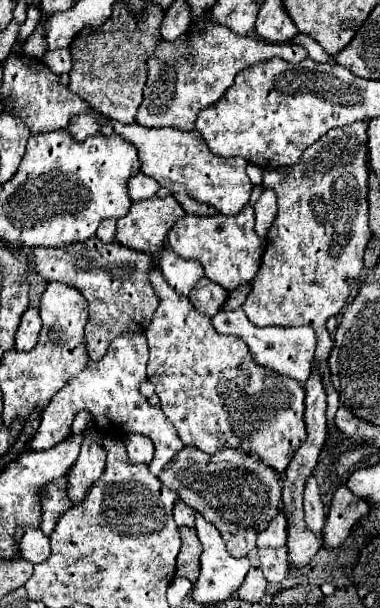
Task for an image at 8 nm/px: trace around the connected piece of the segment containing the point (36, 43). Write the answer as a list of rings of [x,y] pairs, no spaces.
[[[37,26],[28,37],[26,45],[24,45],[24,55],[34,57],[34,59],[42,59],[44,53],[46,53],[46,47],[44,47],[44,29]]]

